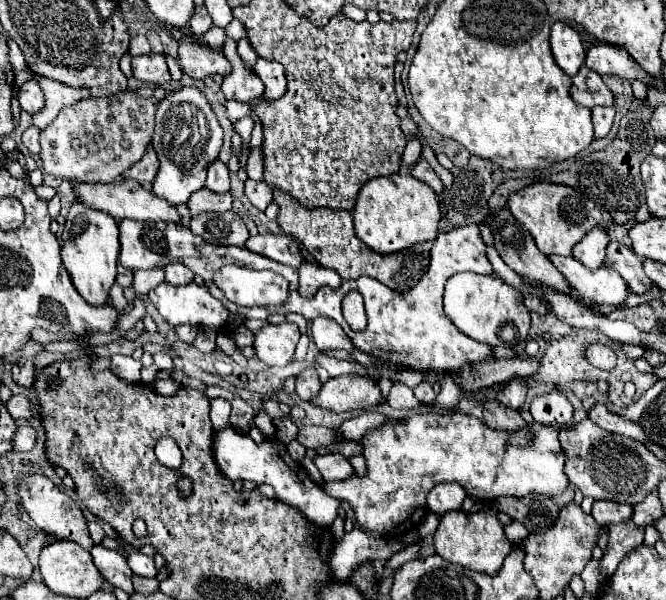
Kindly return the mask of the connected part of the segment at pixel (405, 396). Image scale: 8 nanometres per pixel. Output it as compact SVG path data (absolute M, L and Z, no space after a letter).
M402 382L393 383L388 395L388 405L394 409L411 409L422 404L412 393L412 389Z

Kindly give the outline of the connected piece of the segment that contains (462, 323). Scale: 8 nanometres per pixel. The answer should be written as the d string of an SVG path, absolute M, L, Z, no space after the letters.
M458 273L450 277L444 291L444 311L462 333L490 347L516 347L526 341L530 331L530 313L524 307L523 294L492 275Z

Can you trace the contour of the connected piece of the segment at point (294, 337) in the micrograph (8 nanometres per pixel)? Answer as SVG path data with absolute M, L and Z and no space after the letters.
M280 323L280 325L264 325L258 333L254 333L254 349L260 361L270 367L284 367L292 363L294 349L300 339L300 331L296 323Z

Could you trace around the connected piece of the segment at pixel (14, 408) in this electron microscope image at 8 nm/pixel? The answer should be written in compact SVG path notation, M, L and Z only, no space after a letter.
M12 395L12 399L8 401L8 413L18 421L28 421L36 415L34 411L34 403L26 397L26 395Z

